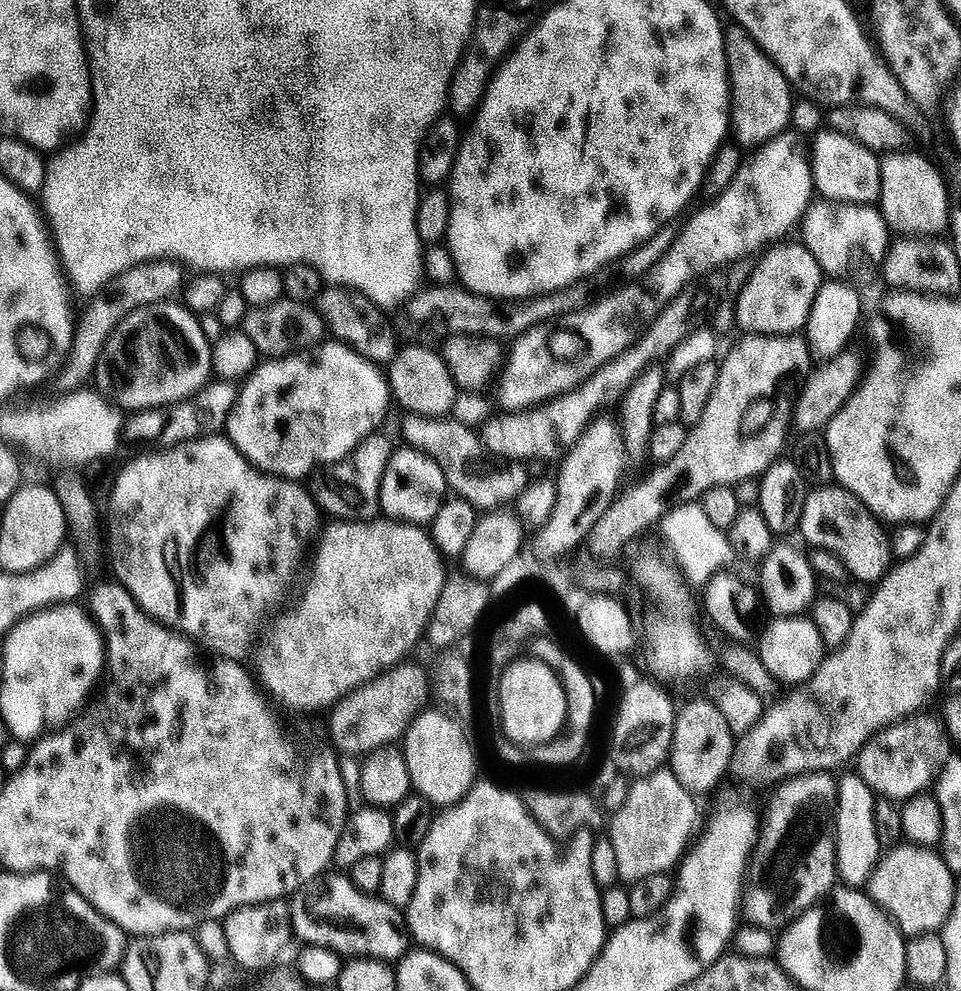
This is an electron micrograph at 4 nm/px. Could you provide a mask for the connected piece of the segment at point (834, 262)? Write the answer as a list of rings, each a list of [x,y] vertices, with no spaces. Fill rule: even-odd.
[[[816,202],[804,213],[803,228],[802,243],[805,248],[810,250],[810,254],[814,254],[818,266],[824,271],[825,277],[828,278],[847,278],[849,281],[856,282],[859,276],[868,276],[875,268],[877,271],[878,266],[883,265],[890,247],[888,221],[885,220],[883,212],[876,206]]]

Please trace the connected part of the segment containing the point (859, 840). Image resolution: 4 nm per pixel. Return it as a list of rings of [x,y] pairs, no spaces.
[[[859,774],[839,777],[834,805],[836,870],[839,879],[849,888],[863,889],[882,855],[875,822],[876,801],[872,787]]]

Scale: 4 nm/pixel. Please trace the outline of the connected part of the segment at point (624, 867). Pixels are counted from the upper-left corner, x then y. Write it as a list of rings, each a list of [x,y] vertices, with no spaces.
[[[671,770],[639,777],[631,785],[625,805],[611,817],[610,839],[617,852],[621,881],[635,882],[650,878],[650,874],[671,873],[683,861],[694,840],[696,804],[697,797],[678,782]]]

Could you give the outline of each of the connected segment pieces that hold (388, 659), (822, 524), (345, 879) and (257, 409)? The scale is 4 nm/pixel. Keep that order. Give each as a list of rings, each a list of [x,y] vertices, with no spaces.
[[[377,518],[371,522],[332,522],[320,540],[320,549],[317,550],[316,561],[312,564],[312,577],[309,578],[296,609],[286,613],[272,632],[272,640],[276,643],[276,656],[280,660],[269,662],[268,668],[272,672],[265,674],[263,687],[265,689],[268,687],[286,707],[293,708],[296,712],[320,712],[323,708],[325,710],[335,708],[354,689],[368,684],[383,672],[389,672],[397,664],[407,661],[411,657],[408,655],[415,650],[416,643],[425,639],[428,623],[434,614],[434,606],[438,606],[438,598],[442,594],[446,579],[443,563],[445,564],[445,561],[437,552],[431,535],[423,527],[415,524],[401,524],[387,518]]]
[[[839,486],[817,487],[809,491],[806,498],[806,506],[802,510],[802,522],[800,523],[799,535],[804,535],[808,544],[837,556],[844,563],[844,568],[849,572],[853,581],[860,581],[863,584],[875,586],[888,575],[894,564],[892,554],[892,541],[889,533],[884,532],[885,525],[865,506],[854,494],[850,494],[845,488]]]
[[[325,875],[323,878],[307,884],[290,900],[290,925],[292,935],[301,945],[329,948],[341,958],[367,958],[369,960],[387,960],[399,962],[410,951],[410,933],[405,913],[390,906],[379,895],[368,895],[358,888],[347,875]]]
[[[321,342],[315,348],[298,352],[295,356],[283,356],[280,360],[261,363],[243,381],[228,419],[226,439],[257,471],[300,482],[317,470],[346,459],[360,441],[379,429],[376,427],[388,416],[388,404],[390,389],[385,373],[377,365],[362,358],[345,344]]]

